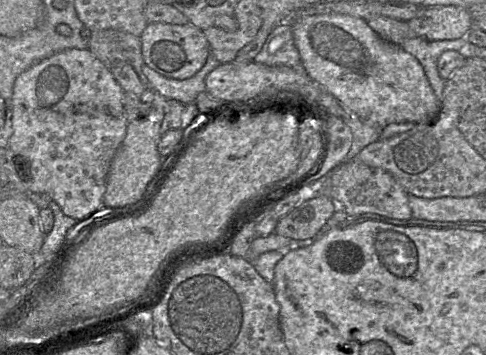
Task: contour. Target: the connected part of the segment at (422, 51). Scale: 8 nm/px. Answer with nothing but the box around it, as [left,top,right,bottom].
[400,37,468,102]

